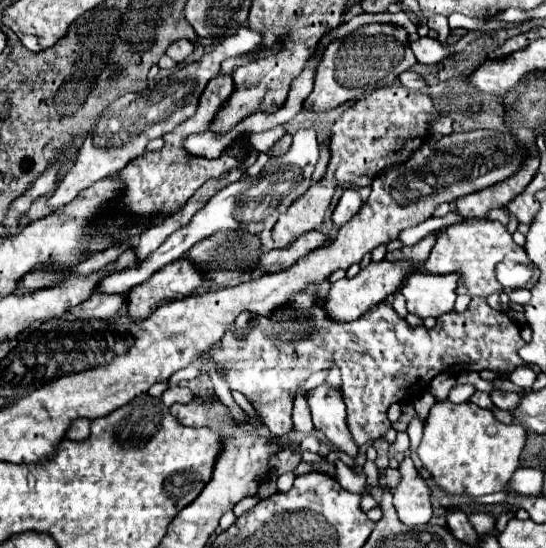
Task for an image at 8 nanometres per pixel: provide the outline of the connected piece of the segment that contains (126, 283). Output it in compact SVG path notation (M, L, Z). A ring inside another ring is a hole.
M299 129L295 133L295 137L293 137L291 149L285 155L281 155L281 157L269 157L269 161L263 167L261 175L239 179L239 181L229 183L227 187L223 187L217 195L213 195L213 199L209 199L209 203L201 211L197 211L193 215L189 225L185 225L181 231L175 231L145 261L141 261L139 265L129 267L129 269L107 273L99 281L95 293L127 295L135 285L145 283L155 271L159 271L161 267L173 263L189 247L193 247L193 243L213 235L215 231L227 231L227 229L245 229L245 231L253 231L253 233L271 231L273 225L277 223L277 217L281 213L285 213L287 207L309 189L311 175L313 175L313 169L317 165L317 159L319 159L319 147L317 147L317 139L315 139L315 131L313 129Z

